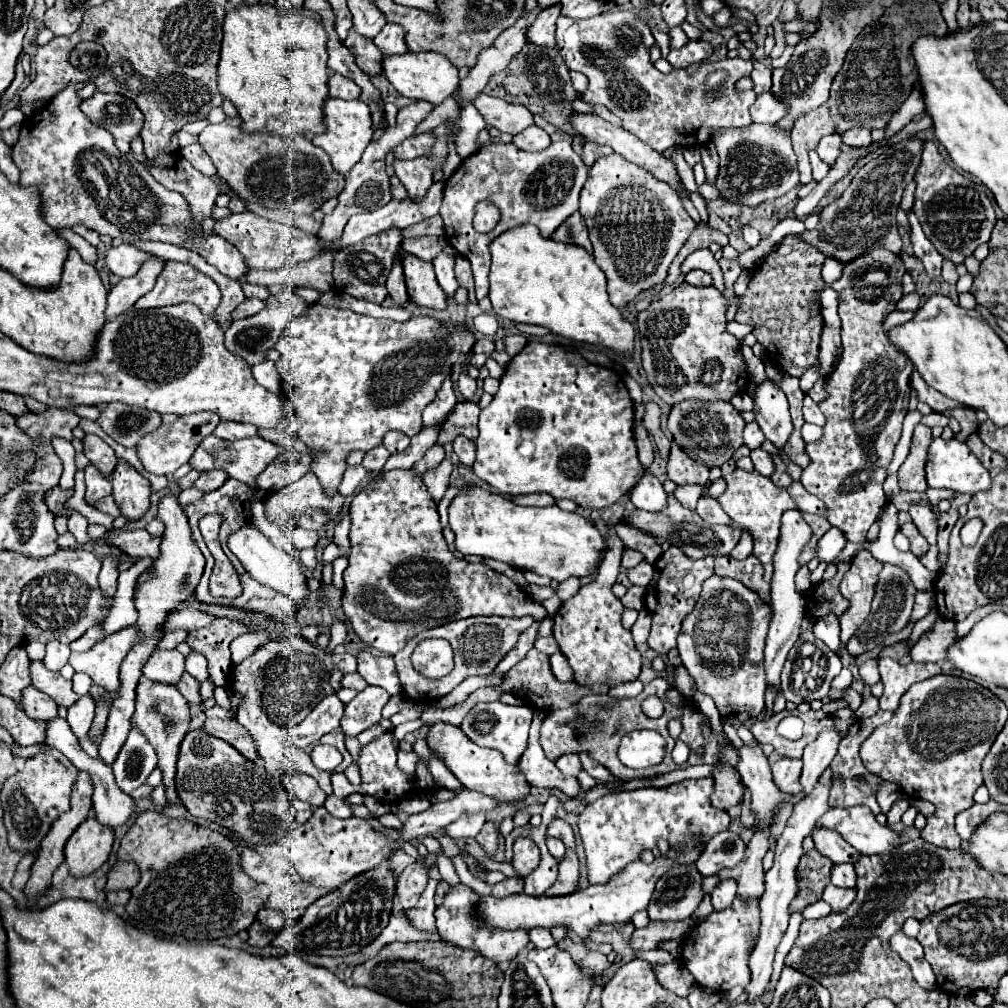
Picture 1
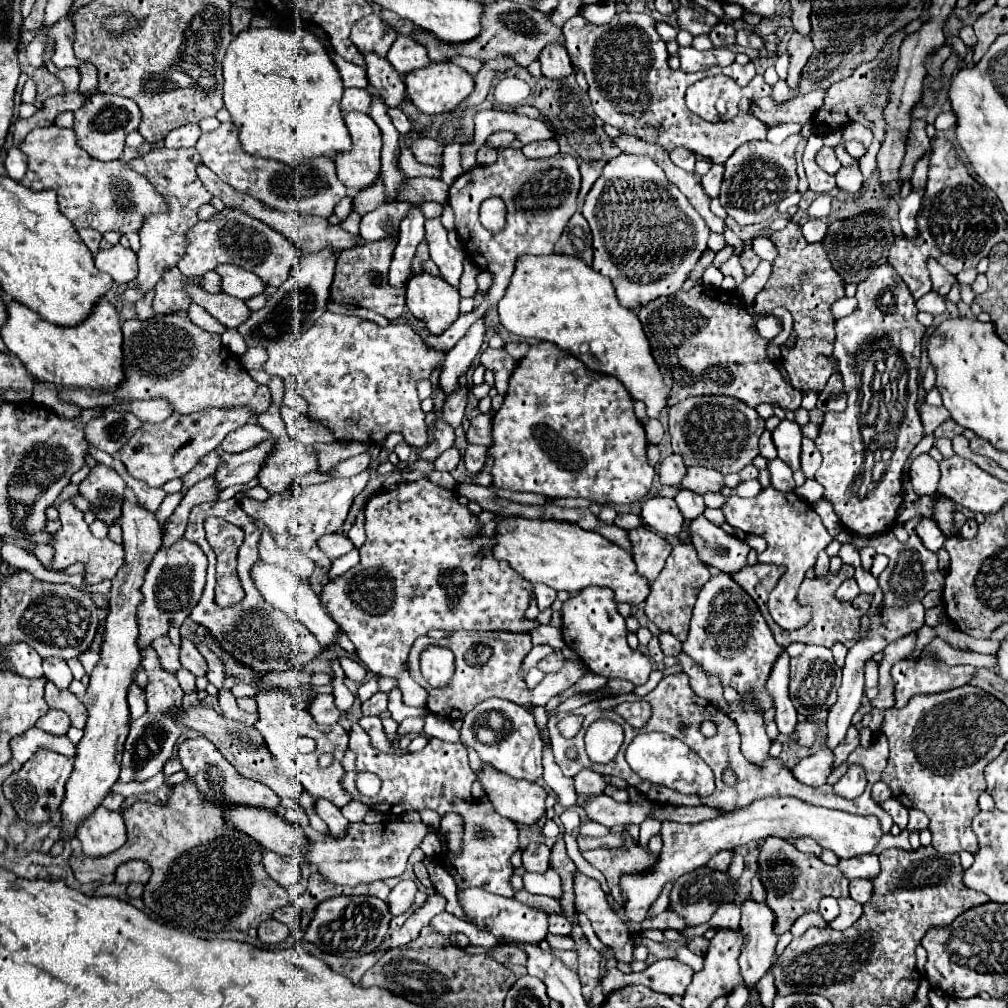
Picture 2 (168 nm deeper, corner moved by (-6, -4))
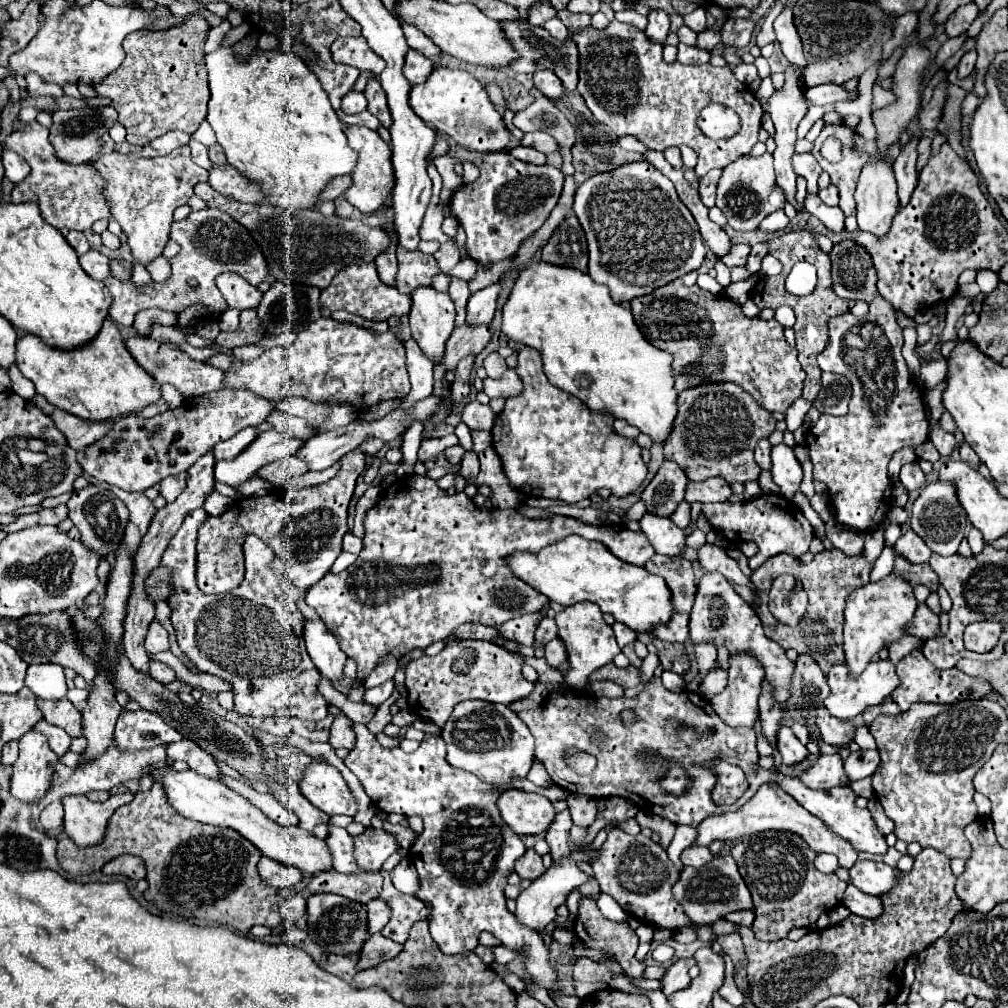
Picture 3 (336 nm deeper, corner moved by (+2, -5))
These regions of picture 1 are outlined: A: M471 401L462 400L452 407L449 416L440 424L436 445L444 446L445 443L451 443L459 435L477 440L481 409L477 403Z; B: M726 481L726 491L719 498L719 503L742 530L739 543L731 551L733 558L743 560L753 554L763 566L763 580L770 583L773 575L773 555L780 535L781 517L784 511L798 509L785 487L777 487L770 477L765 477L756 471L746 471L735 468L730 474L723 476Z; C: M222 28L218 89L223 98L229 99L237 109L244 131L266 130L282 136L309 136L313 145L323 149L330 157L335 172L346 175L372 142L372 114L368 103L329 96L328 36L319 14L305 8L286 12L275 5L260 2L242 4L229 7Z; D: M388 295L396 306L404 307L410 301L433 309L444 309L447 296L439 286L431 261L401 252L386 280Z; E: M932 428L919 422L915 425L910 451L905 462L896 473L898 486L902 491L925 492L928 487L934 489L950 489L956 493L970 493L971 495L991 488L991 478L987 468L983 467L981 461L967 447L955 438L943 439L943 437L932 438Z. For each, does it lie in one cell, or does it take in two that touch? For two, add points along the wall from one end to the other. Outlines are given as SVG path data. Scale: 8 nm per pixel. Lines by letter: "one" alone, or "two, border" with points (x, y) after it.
A: one
B: two, border (742, 530), (744, 529), (751, 536), (752, 553)
C: two, border (328, 95), (322, 102), (321, 109), (321, 121), (324, 130), (315, 133), (311, 137)
D: two, border (400, 255), (399, 265), (402, 269), (403, 282), (410, 300)
E: two, border (932, 438), (927, 447), (923, 468), (925, 481), (928, 486)

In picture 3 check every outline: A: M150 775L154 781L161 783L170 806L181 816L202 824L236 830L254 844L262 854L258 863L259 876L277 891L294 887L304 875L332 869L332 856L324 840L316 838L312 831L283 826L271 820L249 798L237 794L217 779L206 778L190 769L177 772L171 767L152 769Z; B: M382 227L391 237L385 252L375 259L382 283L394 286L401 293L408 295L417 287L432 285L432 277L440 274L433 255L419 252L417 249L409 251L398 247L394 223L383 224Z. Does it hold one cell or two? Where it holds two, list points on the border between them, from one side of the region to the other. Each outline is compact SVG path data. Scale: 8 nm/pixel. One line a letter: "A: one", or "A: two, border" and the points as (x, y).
A: two, border (262, 855), (298, 867), (304, 874)
B: two, border (398, 247), (395, 250), (397, 269), (393, 281), (394, 285)

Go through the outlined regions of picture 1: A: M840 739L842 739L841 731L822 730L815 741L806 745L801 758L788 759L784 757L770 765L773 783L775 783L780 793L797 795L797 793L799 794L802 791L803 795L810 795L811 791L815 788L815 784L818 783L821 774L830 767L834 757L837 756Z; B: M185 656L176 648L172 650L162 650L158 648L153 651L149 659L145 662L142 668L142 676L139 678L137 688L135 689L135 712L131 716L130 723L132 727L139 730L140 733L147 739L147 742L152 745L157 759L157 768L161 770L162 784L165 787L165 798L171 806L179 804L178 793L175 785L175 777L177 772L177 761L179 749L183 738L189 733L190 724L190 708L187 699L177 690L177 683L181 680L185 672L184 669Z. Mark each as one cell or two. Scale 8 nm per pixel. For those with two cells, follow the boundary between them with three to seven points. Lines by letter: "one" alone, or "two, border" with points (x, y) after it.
A: two, border (801, 758), (802, 764), (798, 776), (801, 790)
B: two, border (142, 676), (144, 675), (152, 680), (176, 686)

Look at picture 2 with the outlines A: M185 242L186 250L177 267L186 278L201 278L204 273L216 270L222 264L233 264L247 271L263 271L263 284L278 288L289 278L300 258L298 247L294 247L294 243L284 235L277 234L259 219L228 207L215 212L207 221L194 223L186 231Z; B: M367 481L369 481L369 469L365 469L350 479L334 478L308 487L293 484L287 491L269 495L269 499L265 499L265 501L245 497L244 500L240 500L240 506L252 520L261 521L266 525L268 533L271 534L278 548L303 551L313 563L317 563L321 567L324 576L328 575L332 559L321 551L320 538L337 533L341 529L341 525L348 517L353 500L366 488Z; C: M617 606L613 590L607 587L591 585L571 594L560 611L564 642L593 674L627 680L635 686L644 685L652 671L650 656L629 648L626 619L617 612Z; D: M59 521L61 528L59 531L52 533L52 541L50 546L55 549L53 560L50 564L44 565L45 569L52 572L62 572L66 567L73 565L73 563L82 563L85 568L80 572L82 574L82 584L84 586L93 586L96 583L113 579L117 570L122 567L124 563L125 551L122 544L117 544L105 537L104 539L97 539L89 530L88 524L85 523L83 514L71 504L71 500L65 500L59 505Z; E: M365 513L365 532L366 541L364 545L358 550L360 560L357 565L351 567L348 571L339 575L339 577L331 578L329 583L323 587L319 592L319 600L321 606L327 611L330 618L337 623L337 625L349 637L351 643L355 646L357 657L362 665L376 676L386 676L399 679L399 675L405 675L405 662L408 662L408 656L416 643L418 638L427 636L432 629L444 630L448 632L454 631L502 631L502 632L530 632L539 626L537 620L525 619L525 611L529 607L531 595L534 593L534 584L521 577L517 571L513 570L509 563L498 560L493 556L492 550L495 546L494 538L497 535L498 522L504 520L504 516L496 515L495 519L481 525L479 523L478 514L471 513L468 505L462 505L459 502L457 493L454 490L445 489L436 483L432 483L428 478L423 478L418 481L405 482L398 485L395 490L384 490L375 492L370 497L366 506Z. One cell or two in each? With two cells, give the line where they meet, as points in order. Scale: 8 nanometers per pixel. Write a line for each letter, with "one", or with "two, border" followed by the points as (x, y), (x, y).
A: one
B: one
C: one
D: one
E: one

